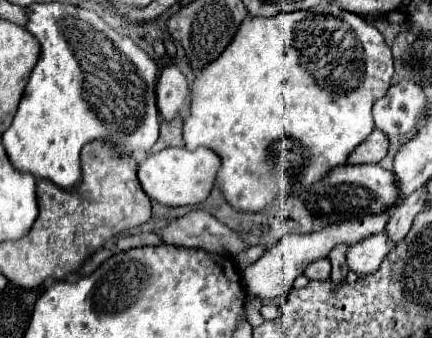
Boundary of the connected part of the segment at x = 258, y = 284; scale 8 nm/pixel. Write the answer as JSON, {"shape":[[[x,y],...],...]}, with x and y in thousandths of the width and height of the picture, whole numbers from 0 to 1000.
{"shape":[[[889,627],[889,639],[843,639],[843,651],[801,651],[796,663],[769,663],[769,669],[755,669],[750,680],[727,686],[727,692],[699,692],[699,698],[694,692],[667,692],[667,698],[657,698],[634,734],[616,740],[597,775],[588,775],[583,787],[574,787],[560,805],[560,840],[565,840],[569,870],[593,876],[593,882],[602,876],[606,888],[662,876],[667,858],[676,852],[681,828],[694,811],[704,811],[708,781],[718,781],[736,763],[755,763],[778,722],[806,722],[810,728],[810,722],[833,716],[843,698],[856,698],[856,692],[889,680],[903,633],[907,627]]]}

